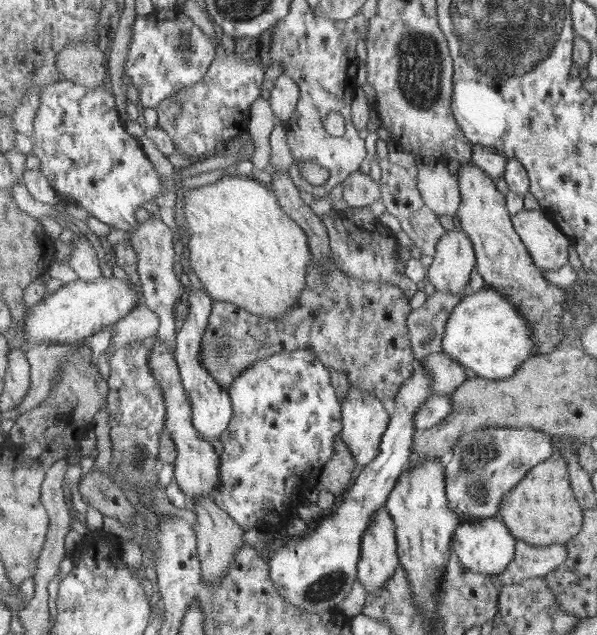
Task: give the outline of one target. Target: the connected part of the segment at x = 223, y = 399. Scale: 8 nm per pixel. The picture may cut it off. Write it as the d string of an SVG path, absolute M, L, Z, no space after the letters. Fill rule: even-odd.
M205 288L200 290L186 289L184 290L184 298L190 312L189 316L181 323L179 333L177 333L176 358L187 397L190 398L191 408L193 408L194 427L200 432L203 439L213 442L219 440L221 435L228 430L234 414L234 403L231 400L229 390L222 387L201 362L201 355L203 355L201 354L201 340L203 340L203 333L209 325L209 317L211 317L215 301Z

